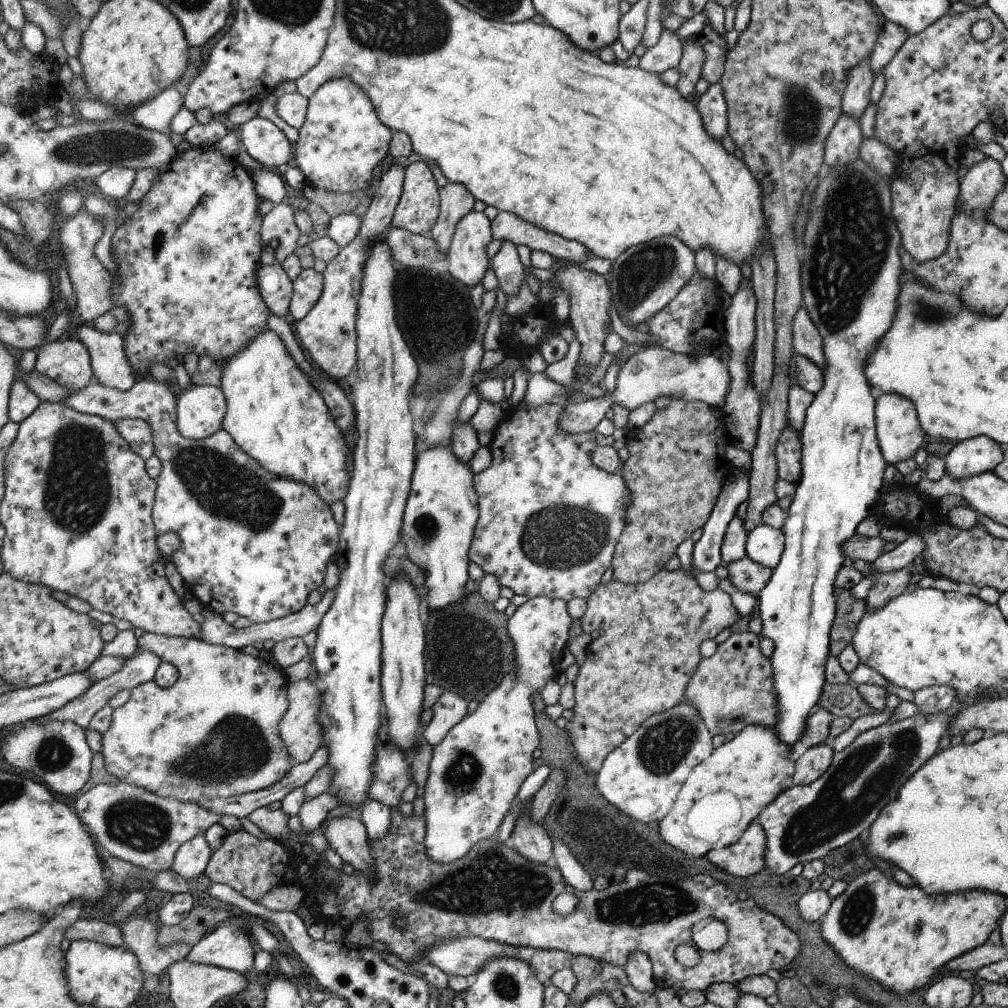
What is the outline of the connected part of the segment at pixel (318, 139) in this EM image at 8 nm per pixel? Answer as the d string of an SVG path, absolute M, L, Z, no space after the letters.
M346 75L327 80L318 91L309 98L304 124L299 128L299 137L294 144L294 159L304 173L306 184L323 188L330 192L358 192L367 189L374 178L374 168L380 166L382 158L388 152L392 132L386 128L372 106L368 93Z

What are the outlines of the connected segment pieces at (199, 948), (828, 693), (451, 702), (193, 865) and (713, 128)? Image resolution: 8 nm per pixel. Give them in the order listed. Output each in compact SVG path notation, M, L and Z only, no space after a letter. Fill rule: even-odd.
M225 923L207 934L186 957L195 963L209 964L247 974L255 970L253 936L244 927Z
M825 681L822 696L816 704L816 709L824 709L831 712L835 717L850 717L852 720L876 712L858 692L856 685L831 684Z
M444 689L432 705L433 716L424 727L424 740L436 747L447 738L454 727L468 716L468 701L457 692Z
M205 832L196 835L192 840L186 841L173 858L171 869L176 874L190 880L192 877L204 873L213 851L206 841Z
M720 82L711 84L698 102L700 116L708 124L708 134L722 138L727 132L727 102Z

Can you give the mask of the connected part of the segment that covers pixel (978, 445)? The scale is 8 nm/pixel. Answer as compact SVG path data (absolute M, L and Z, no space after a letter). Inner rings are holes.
M978 436L955 444L945 458L946 473L955 479L993 470L1004 459L1002 446L988 436Z

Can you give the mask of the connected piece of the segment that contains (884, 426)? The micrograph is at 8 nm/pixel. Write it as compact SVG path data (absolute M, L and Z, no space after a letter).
M896 392L892 394L882 394L880 404L876 404L876 422L878 425L878 439L883 457L888 465L899 463L908 457L914 458L914 454L919 447L924 446L924 434L920 428L920 420L916 416L916 408L906 396L900 396Z

